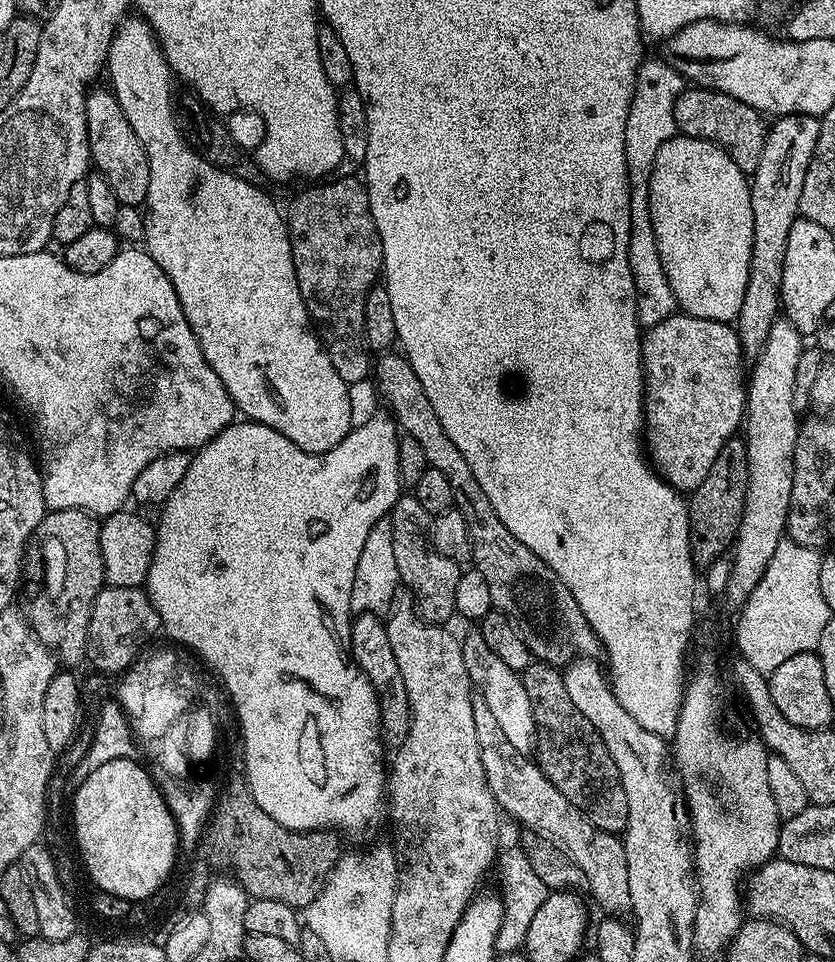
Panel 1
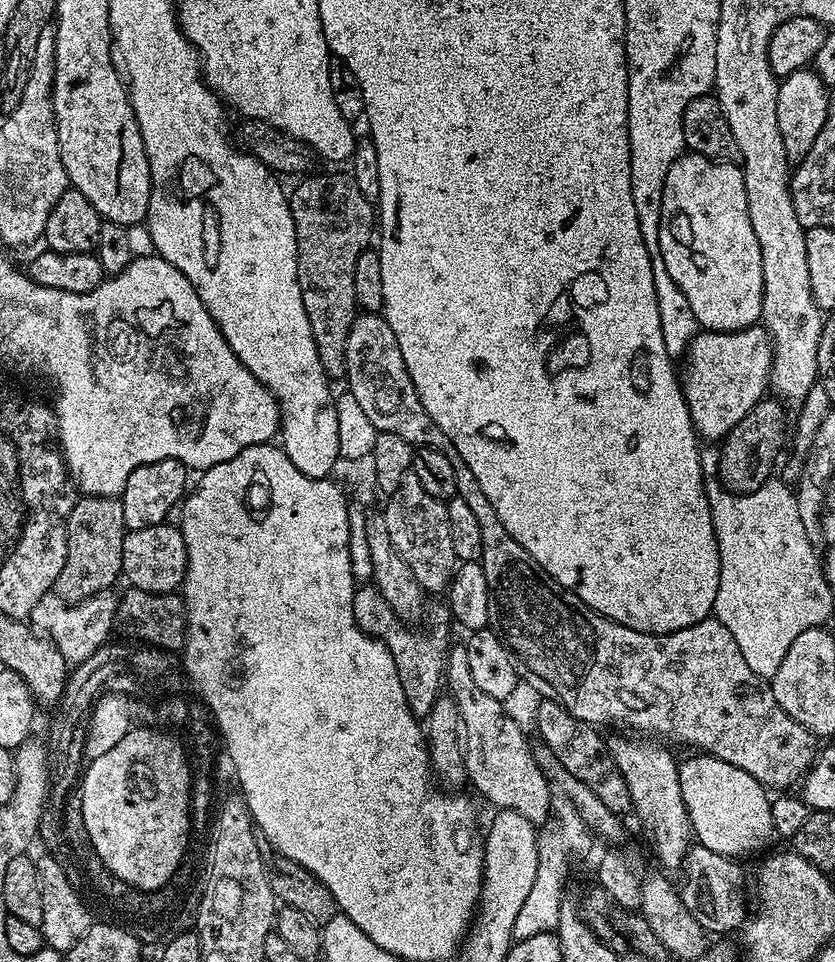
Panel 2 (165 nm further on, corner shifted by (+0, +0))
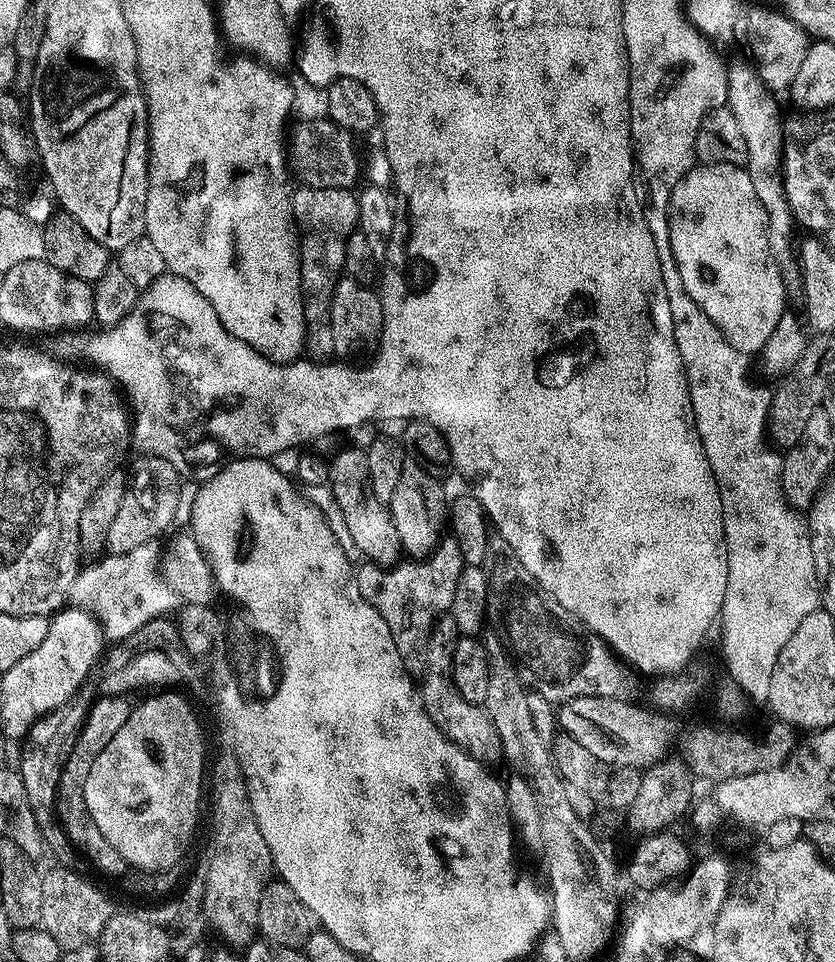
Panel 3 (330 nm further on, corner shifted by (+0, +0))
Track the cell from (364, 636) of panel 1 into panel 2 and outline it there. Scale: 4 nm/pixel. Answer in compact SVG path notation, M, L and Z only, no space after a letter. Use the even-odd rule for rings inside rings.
M368 582L357 587L354 594L354 618L356 625L367 636L380 640L390 650L394 658L394 666L398 666L398 682L402 682L402 690L406 693L406 702L410 710L418 718L426 718L432 713L432 707L442 696L442 677L444 665L450 647L448 640L449 609L441 606L432 620L428 632L415 632L415 627L409 626L405 621L390 610L386 598L376 588L376 585ZM444 619L447 620L448 624Z

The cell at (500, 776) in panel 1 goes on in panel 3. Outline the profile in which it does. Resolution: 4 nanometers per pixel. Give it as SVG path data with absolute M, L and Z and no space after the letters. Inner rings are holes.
M441 615L435 621L432 636L428 640L428 650L422 661L424 681L419 681L418 691L424 702L426 714L438 726L438 730L442 730L446 739L463 748L476 760L492 766L492 763L503 754L503 742L505 743L505 741L502 739L501 729L490 715L489 709L466 702L466 698L462 698L455 686L452 685L452 651L457 639L458 631L451 615Z

